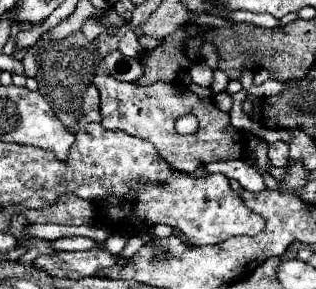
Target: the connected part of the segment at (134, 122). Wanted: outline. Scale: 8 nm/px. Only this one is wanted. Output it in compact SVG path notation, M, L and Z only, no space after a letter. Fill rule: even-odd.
M94 75L92 83L100 91L100 109L102 109L102 125L106 129L120 129L128 135L150 141L156 151L162 155L166 163L192 175L198 167L212 161L228 161L242 159L244 155L244 133L232 127L230 115L222 113L214 99L200 99L190 89L180 83L152 83L152 85L136 85L114 79L112 75ZM182 115L196 115L198 129L192 135L178 135L174 123Z

